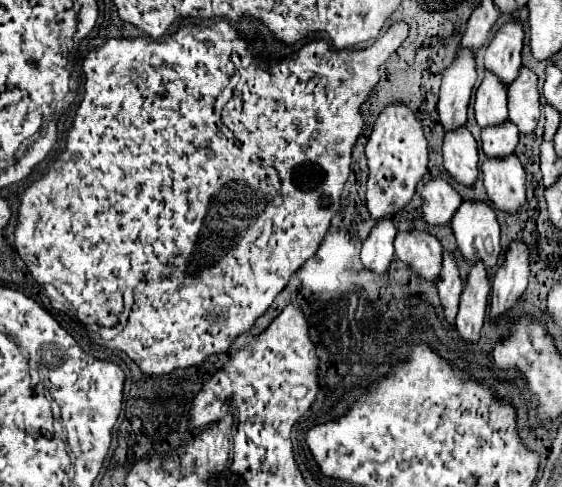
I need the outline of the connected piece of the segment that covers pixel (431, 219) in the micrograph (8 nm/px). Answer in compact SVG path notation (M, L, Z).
M433 178L423 186L421 192L423 198L423 220L429 226L447 226L459 206L463 204L463 198L455 192L455 188L443 180L443 178Z

